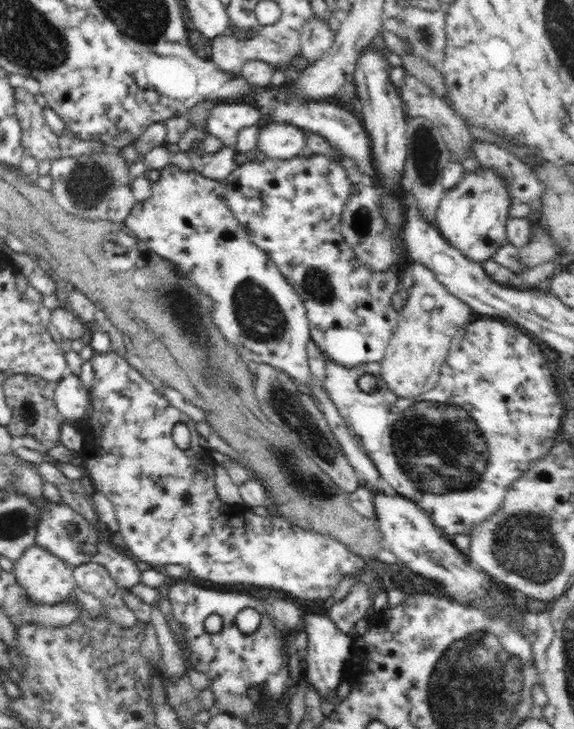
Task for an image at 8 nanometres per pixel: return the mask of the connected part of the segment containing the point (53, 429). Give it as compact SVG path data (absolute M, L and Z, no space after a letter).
M11 373L3 382L5 401L13 414L13 420L6 427L13 437L32 435L47 445L59 442L60 427L68 420L57 409L53 401L56 381L41 376Z

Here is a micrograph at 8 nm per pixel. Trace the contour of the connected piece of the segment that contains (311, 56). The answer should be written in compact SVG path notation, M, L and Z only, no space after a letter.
M314 16L306 20L306 24L300 28L301 56L313 63L324 56L326 47L334 42L336 32L330 29L327 22Z

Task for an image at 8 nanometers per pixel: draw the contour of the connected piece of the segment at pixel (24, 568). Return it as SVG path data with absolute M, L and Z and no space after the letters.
M40 545L25 548L20 560L14 562L12 574L32 602L42 605L55 605L69 599L75 593L78 585L73 578L74 565L66 563L60 557L50 553Z

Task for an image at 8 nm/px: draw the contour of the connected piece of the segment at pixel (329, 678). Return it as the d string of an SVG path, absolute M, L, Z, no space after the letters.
M306 614L301 629L308 635L308 647L305 660L307 660L306 677L309 685L318 690L322 702L332 700L335 688L345 679L344 666L350 656L351 645L354 639L342 633L336 624L325 614Z

